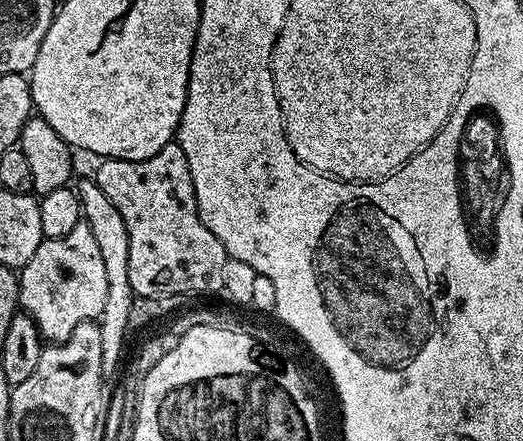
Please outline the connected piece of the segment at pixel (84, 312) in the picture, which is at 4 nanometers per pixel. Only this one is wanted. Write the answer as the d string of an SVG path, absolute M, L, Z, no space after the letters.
M84 222L71 234L54 240L42 239L39 250L19 270L17 303L41 332L45 342L60 342L71 338L71 330L84 320L96 321L107 306L107 266L99 254L95 234Z

